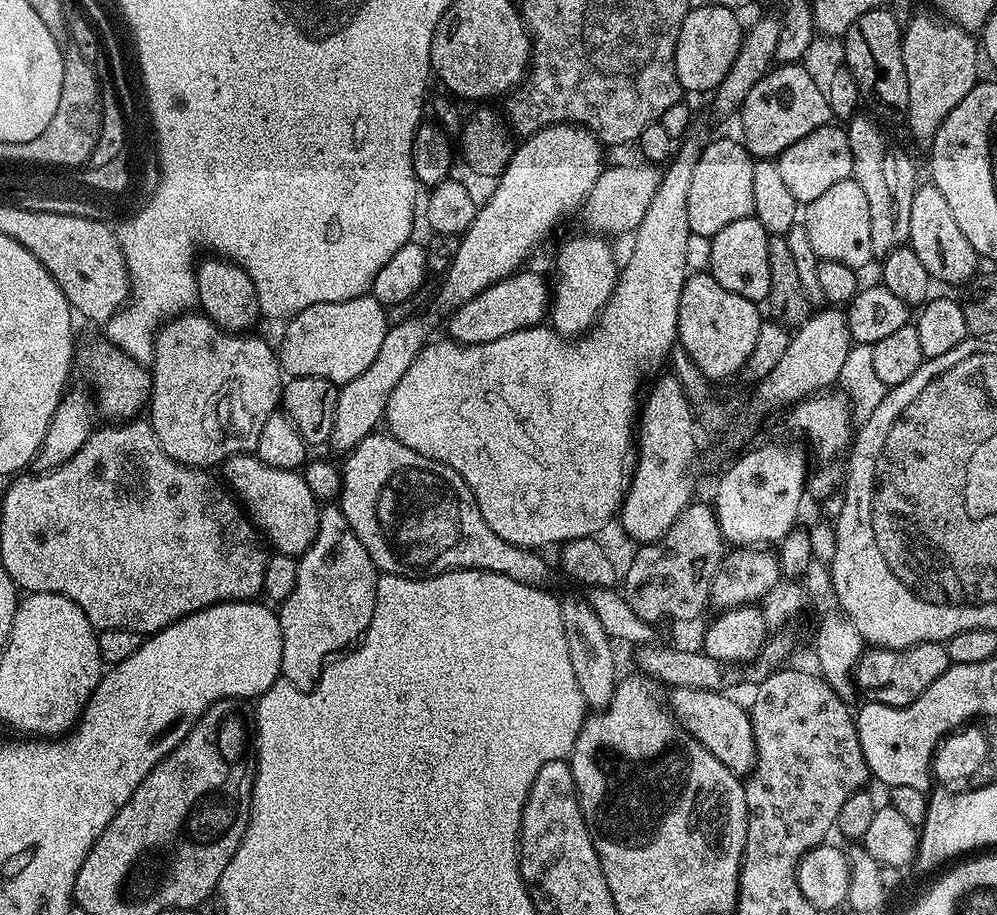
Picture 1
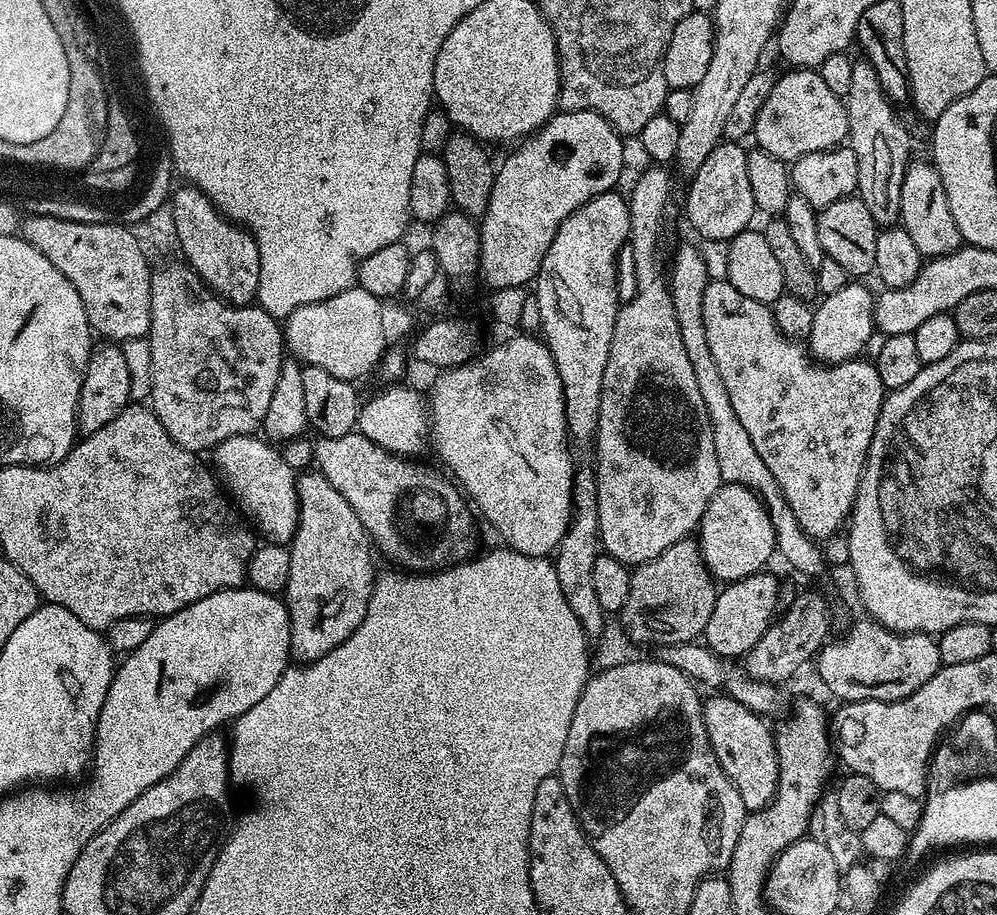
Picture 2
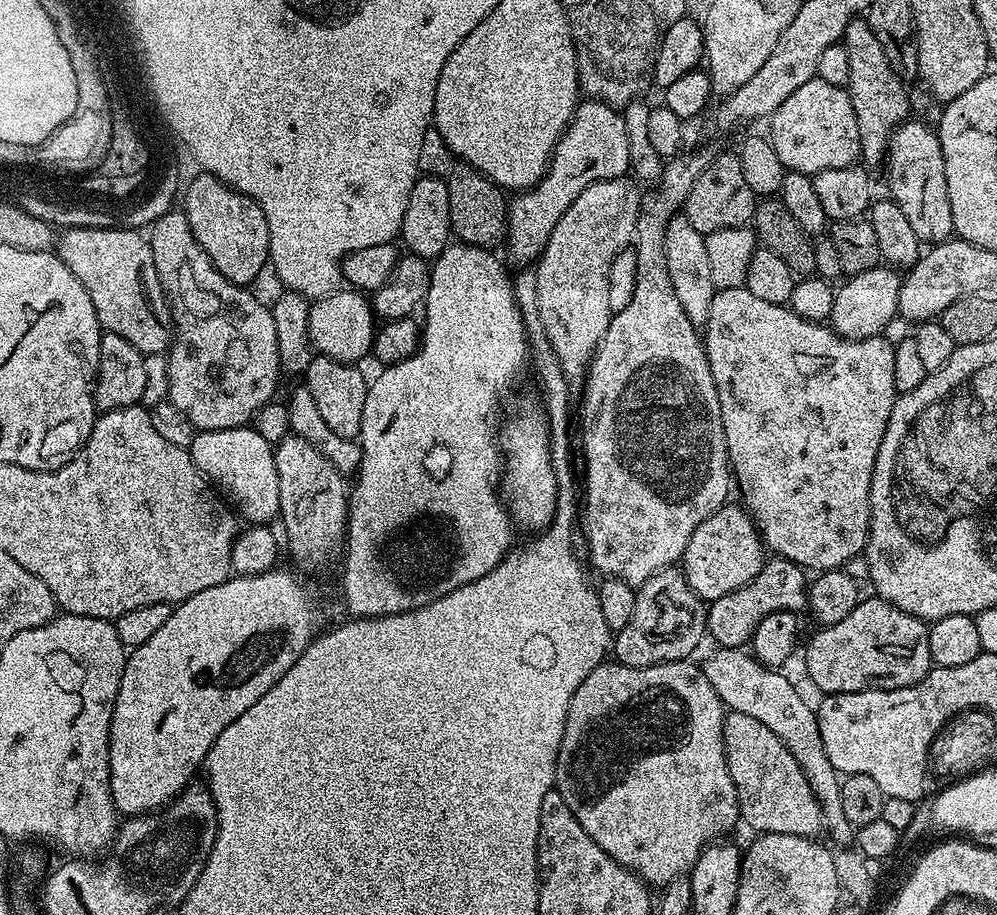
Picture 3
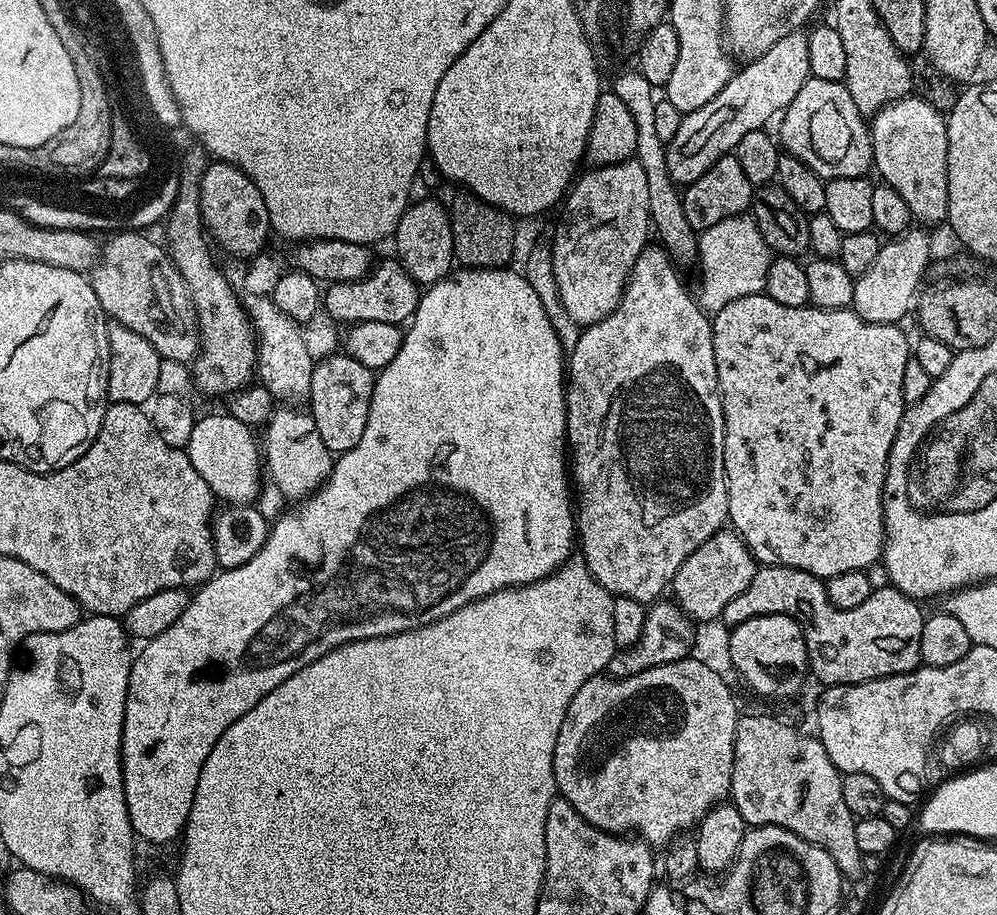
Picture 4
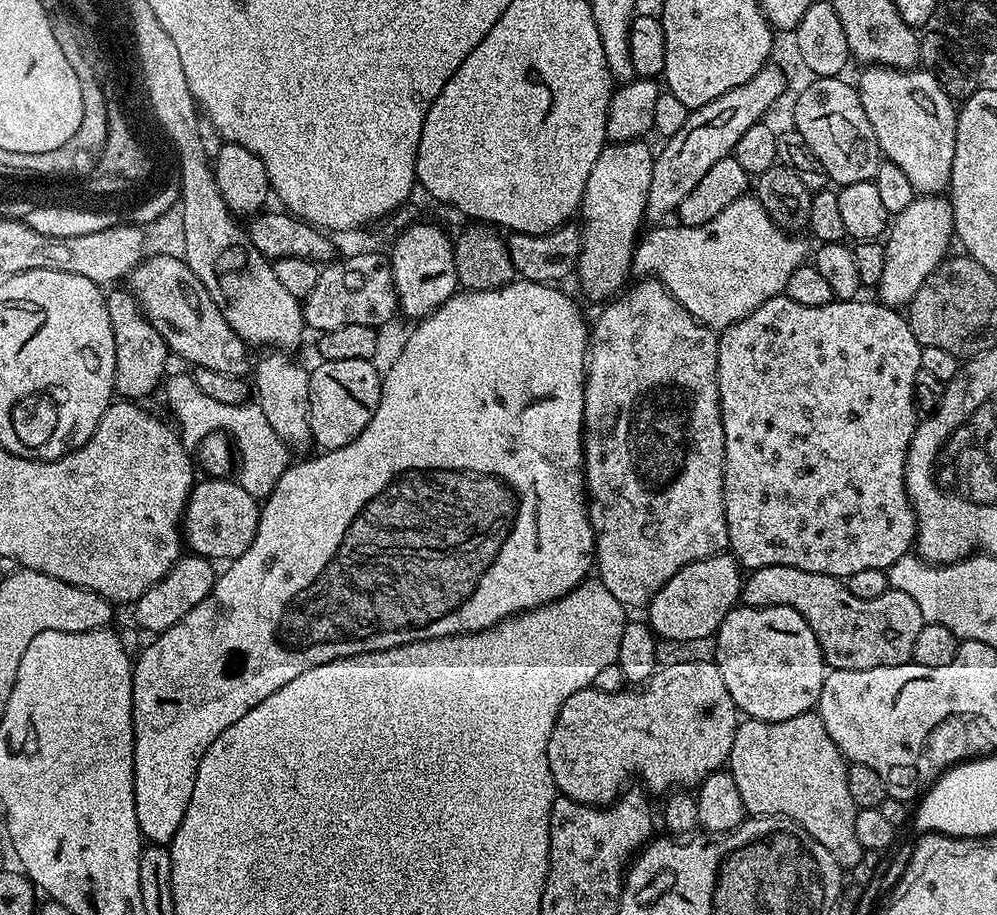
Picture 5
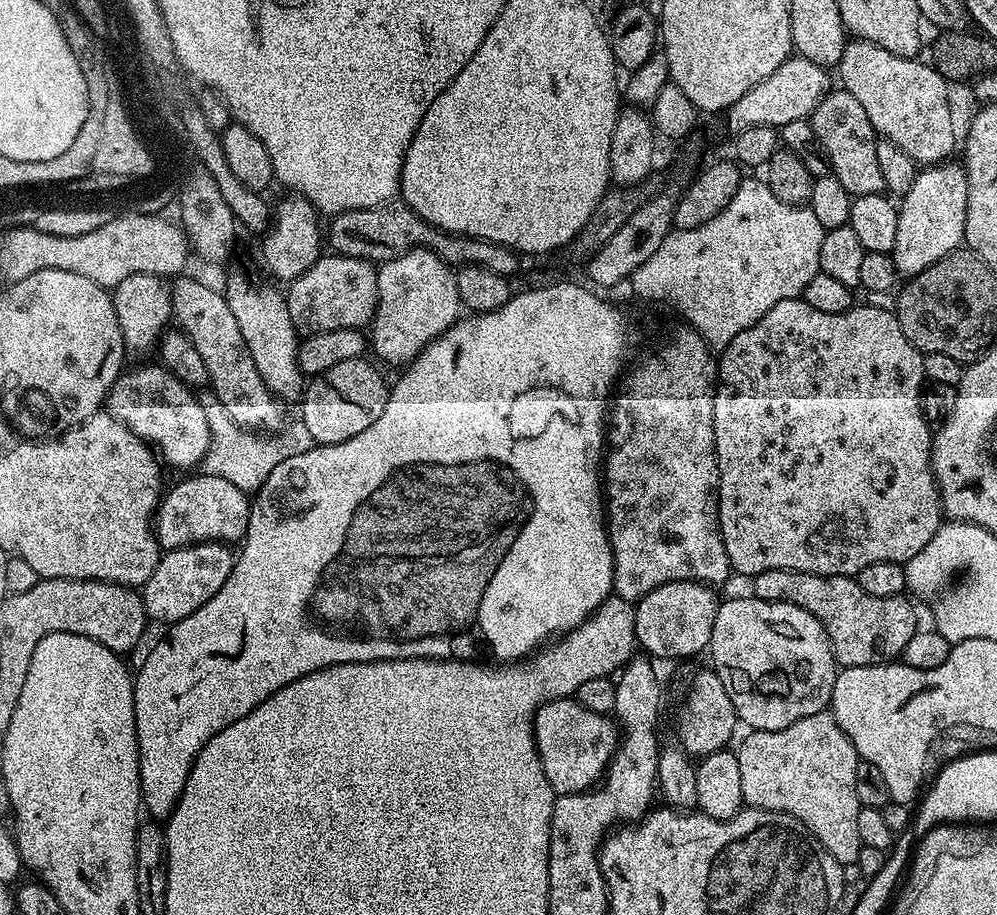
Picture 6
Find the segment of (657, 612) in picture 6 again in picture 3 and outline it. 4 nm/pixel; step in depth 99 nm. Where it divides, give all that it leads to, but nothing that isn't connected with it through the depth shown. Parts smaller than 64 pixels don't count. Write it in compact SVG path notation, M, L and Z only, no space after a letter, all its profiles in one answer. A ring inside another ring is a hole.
M725 503L723 508L710 514L710 518L706 518L706 522L690 534L690 542L682 557L686 582L705 602L717 600L722 598L722 594L730 594L746 586L746 582L755 578L766 563L766 549L760 531L747 511L739 503L732 503Z

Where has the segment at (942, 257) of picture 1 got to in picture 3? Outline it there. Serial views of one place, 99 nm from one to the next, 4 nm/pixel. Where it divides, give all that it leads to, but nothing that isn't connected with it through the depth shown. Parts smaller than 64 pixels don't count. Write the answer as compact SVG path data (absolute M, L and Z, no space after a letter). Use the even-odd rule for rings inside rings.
M909 118L892 134L886 153L890 199L910 221L914 234L925 245L940 244L953 235L950 194L946 190L946 166L940 137L924 121Z

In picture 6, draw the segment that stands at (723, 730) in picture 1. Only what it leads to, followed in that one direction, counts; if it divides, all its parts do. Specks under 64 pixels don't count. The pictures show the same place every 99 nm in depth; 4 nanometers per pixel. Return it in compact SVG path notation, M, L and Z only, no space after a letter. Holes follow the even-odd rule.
M831 711L810 714L810 718L802 718L794 722L794 726L786 726L773 732L747 733L749 736L735 749L738 758L738 771L742 773L742 794L747 807L761 808L771 812L785 812L793 816L802 826L806 826L822 842L822 846L840 863L855 864L862 847L858 838L858 814L862 805L858 802L858 794L854 790L854 774L858 757L850 738L838 726Z

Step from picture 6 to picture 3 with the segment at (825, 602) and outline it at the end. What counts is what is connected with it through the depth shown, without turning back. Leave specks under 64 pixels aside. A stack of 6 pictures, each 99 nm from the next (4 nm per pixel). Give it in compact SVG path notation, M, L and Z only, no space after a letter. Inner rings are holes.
M769 559L762 570L746 586L734 590L730 594L722 594L722 598L711 601L707 605L707 633L717 640L720 648L743 649L751 641L754 630L758 630L758 622L770 614L781 610L804 610L808 606L808 585L810 583L805 569L800 565L781 560ZM879 598L861 599L860 605L842 622L834 622L827 626L817 627L816 660L814 673L826 694L833 692L861 692L862 690L894 690L902 686L914 686L926 678L934 665L930 658L930 642L928 641L928 624L917 616L898 610L890 602Z

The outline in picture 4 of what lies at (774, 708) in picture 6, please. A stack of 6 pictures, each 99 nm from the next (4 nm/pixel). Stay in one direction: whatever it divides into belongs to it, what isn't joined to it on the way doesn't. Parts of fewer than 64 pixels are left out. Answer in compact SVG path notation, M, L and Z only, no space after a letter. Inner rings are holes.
M782 614L750 618L748 622L742 622L731 629L729 644L735 674L737 672L758 695L784 700L803 689L810 665L804 632L797 620Z

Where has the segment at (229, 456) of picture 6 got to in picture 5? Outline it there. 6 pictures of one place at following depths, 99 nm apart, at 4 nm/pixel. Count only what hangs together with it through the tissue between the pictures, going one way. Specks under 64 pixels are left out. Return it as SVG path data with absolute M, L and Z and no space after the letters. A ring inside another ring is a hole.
M191 374L171 376L169 375L163 381L162 393L164 392L165 398L168 399L169 410L176 415L176 420L180 423L178 435L184 441L184 447L189 450L195 449L200 440L206 438L206 434L223 432L235 448L234 479L236 483L242 486L242 490L246 490L246 494L250 494L256 500L261 502L267 500L268 495L274 490L274 486L278 486L278 478L282 478L282 474L288 468L290 463L288 451L290 451L290 448L285 441L278 438L274 426L270 426L270 422L266 422L266 414L262 414L259 403L252 402L247 406L244 404L223 404L214 398L208 397L207 394L202 394L202 390L198 390Z

